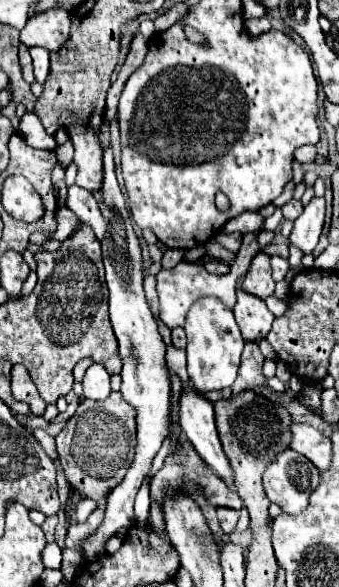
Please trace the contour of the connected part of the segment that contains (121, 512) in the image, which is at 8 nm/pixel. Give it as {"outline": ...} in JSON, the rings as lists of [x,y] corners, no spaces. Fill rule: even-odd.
{"outline":[[[104,150],[104,186],[102,186],[104,204],[110,208],[112,220],[108,222],[108,230],[102,238],[102,256],[106,268],[106,282],[110,288],[110,320],[114,334],[118,338],[118,352],[122,358],[122,396],[124,400],[136,408],[136,426],[138,426],[138,444],[132,466],[124,480],[108,494],[106,514],[100,528],[80,542],[82,554],[86,562],[94,562],[106,554],[106,542],[122,528],[130,528],[134,524],[134,496],[140,490],[146,474],[152,468],[152,458],[160,450],[164,438],[170,434],[170,374],[166,368],[166,344],[158,332],[158,324],[148,308],[144,288],[142,288],[142,250],[140,242],[132,230],[132,220],[124,206],[124,196],[118,188],[114,174],[112,150]]]}

